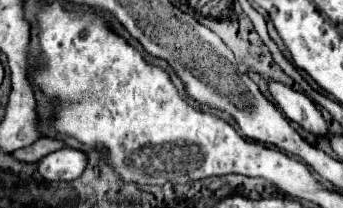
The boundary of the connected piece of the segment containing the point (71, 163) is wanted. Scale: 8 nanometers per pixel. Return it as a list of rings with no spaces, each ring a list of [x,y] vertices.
[[[72,147],[58,149],[40,159],[40,173],[48,181],[72,181],[78,179],[88,165],[88,157]]]

